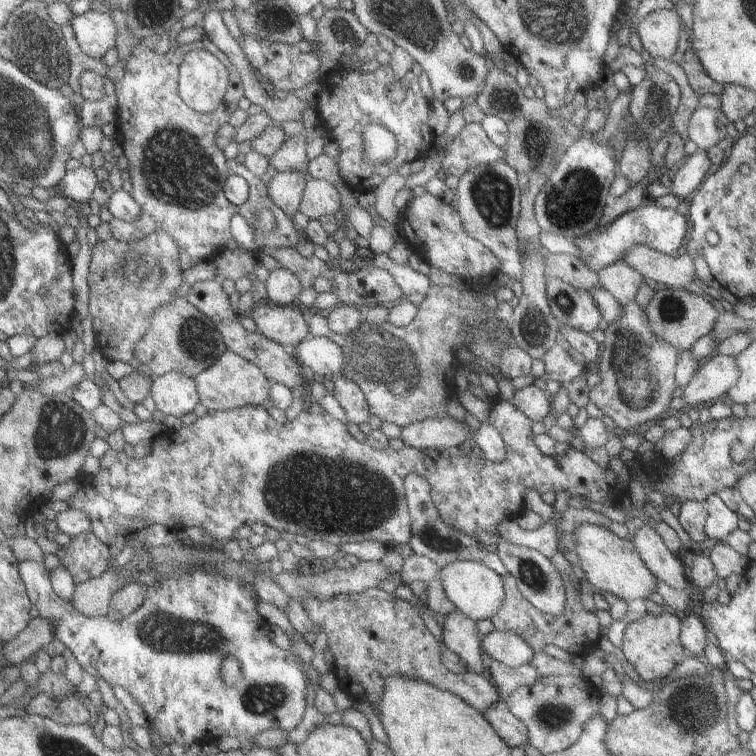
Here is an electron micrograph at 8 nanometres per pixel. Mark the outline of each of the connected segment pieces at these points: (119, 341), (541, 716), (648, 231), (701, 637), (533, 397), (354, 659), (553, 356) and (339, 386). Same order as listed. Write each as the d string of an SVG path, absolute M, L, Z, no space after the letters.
M156 230L144 240L136 242L120 242L115 237L99 242L93 250L93 261L89 272L89 287L91 292L90 317L95 322L97 334L97 349L110 361L130 363L136 359L136 344L148 334L152 326L154 312L179 297L178 290L184 284L185 277L180 260L180 244L173 235Z
M542 675L538 682L534 682L532 686L520 686L514 690L509 699L505 700L510 713L520 720L526 730L528 730L529 744L534 746L542 755L548 755L557 751L569 748L582 734L582 726L584 722L594 716L594 714L601 714L600 702L603 693L599 691L588 679L584 676L570 676L570 675Z
M646 198L642 205L618 216L614 222L604 228L595 229L586 237L570 241L573 241L578 247L579 259L588 268L598 270L609 265L612 256L624 254L630 246L636 246L636 244L644 245L666 255L675 255L688 234L688 223L687 215L682 216L674 208L660 208L654 204L654 200Z
M690 610L680 616L680 642L683 648L689 650L694 657L702 659L704 650L711 639L704 622Z
M534 384L516 390L510 404L534 423L542 422L550 413L548 393Z
M373 587L362 593L336 594L331 600L306 596L303 603L314 624L326 632L329 650L334 654L332 665L339 690L349 694L354 702L370 704L376 715L384 680L392 674L428 682L458 696L482 714L501 701L496 686L487 674L455 674L446 669L441 660L440 644L424 624L419 610L394 593Z
M557 343L544 354L543 362L546 365L546 378L562 384L587 371L587 366L576 363L573 356Z
M340 375L334 379L334 398L340 403L346 412L348 423L361 425L368 423L372 410L361 388L356 382Z

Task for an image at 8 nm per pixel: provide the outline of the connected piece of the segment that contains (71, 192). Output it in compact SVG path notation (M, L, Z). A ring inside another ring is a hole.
M82 165L76 170L68 172L64 180L64 191L61 192L67 199L83 203L94 197L100 180L96 170Z

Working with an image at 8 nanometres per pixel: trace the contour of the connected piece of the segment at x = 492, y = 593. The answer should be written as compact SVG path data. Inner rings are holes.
M455 561L440 569L440 575L437 576L444 588L448 600L454 607L472 618L474 621L492 619L492 616L500 610L504 603L504 582L502 577L490 568L474 561Z

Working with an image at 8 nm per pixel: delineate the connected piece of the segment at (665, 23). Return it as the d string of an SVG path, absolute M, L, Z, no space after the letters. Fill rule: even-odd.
M669 9L655 10L638 22L634 32L651 56L671 61L682 32L681 17Z

